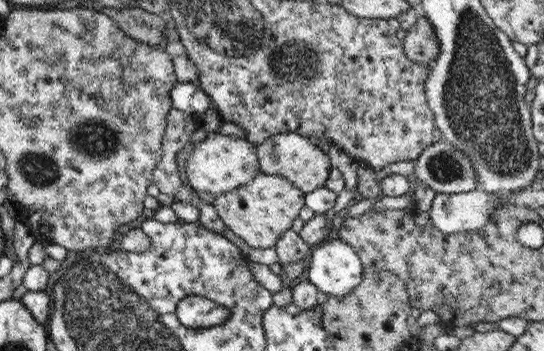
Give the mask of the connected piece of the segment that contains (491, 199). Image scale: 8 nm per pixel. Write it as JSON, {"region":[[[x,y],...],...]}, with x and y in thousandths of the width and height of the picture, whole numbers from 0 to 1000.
{"region":[[[864,541],[846,550],[800,550],[787,598],[789,638],[814,667],[886,655],[912,595],[915,550]]]}

